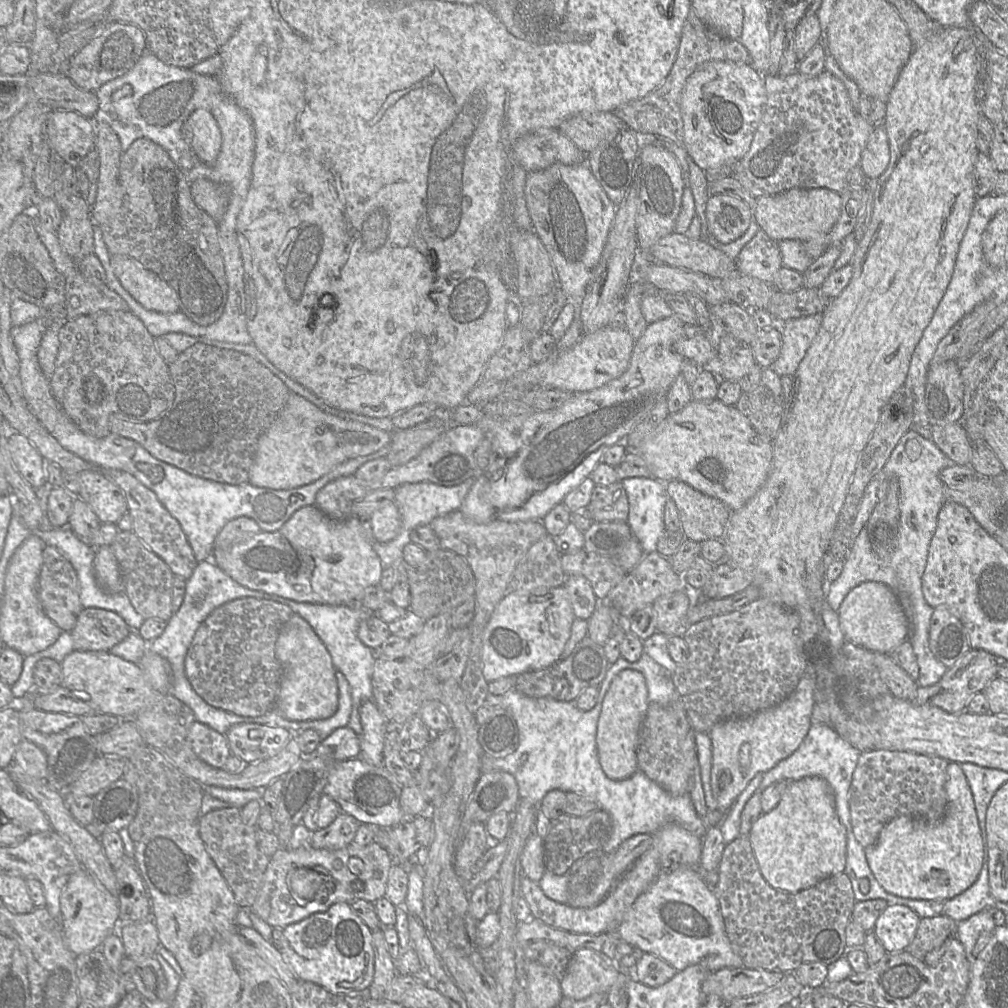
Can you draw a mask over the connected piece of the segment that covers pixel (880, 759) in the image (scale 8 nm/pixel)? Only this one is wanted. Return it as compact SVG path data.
M863 751L858 759L849 790L851 825L863 848L872 845L883 827L898 816L928 822L941 820L947 808L945 783L950 761L905 751Z

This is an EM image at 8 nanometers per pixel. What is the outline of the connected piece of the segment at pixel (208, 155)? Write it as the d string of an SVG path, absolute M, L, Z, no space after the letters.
M198 109L188 120L193 150L206 164L214 163L222 145L222 135L216 119L208 110Z

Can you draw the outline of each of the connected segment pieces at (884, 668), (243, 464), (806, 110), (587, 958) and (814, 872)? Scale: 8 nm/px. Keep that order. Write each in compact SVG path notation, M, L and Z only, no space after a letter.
M875 653L874 661L890 693L899 699L912 701L918 688L917 681L896 665L887 653Z
M195 343L180 352L168 367L175 388L172 406L147 422L131 422L112 414L109 417L110 432L138 442L155 458L191 475L231 485L247 483L258 438L279 415L291 390L251 356L203 343Z
M824 70L818 75L808 76L799 71L788 75L780 76L778 74L766 74L764 77L767 102L764 111L754 134L749 151L736 164L736 170L730 177L737 179L744 188L746 188L754 197L775 195L783 193L792 188L812 189L812 188L828 188L837 193L841 193L848 185L848 173L852 168L860 164L863 150L865 149L869 138L875 128L875 125L864 119L858 111L855 111L845 84L832 73Z
M578 949L560 978L561 993L574 1000L582 1000L597 993L606 994L620 973L614 961L601 951Z
M821 777L790 781L779 803L754 822L748 838L763 878L781 891L798 892L810 888L824 878L844 872L846 866L846 828L836 813L833 792Z

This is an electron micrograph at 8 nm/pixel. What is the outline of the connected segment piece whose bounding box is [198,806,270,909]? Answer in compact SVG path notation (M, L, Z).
M233 806L213 810L198 818L199 835L204 842L205 849L216 867L228 883L234 894L235 901L240 909L249 909L254 903L261 888L264 873L269 864L270 857L263 854L257 845L255 838L257 826L247 826L241 819L241 809Z

